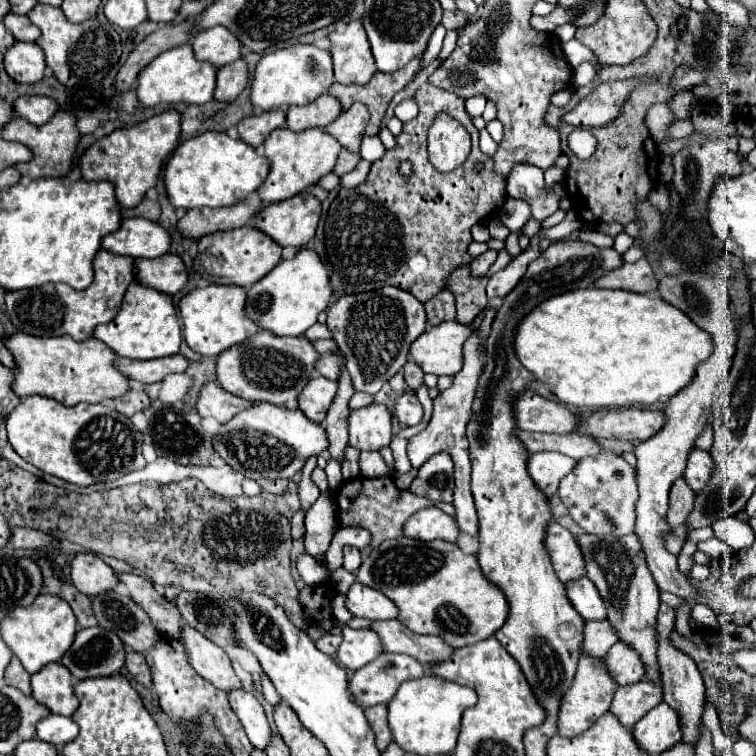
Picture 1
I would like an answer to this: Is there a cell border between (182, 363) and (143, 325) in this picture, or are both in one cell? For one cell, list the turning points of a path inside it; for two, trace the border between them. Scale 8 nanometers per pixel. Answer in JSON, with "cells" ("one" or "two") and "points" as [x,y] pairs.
{"cells":"two","points":[[117,357],[125,357],[128,359],[135,360],[150,360],[159,359],[162,357],[169,357],[172,355],[177,355],[179,353]]}

